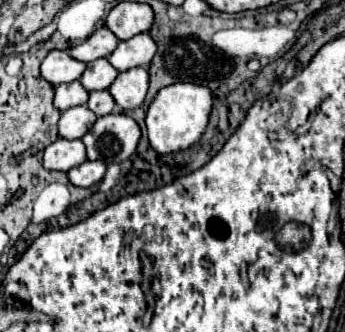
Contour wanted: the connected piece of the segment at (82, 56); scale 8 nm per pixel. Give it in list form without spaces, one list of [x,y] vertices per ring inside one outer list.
[[[98,27],[86,41],[74,45],[68,49],[68,55],[76,61],[82,61],[82,63],[90,63],[94,59],[100,59],[100,57],[108,57],[118,45],[118,39],[112,31],[108,31],[106,27]]]

